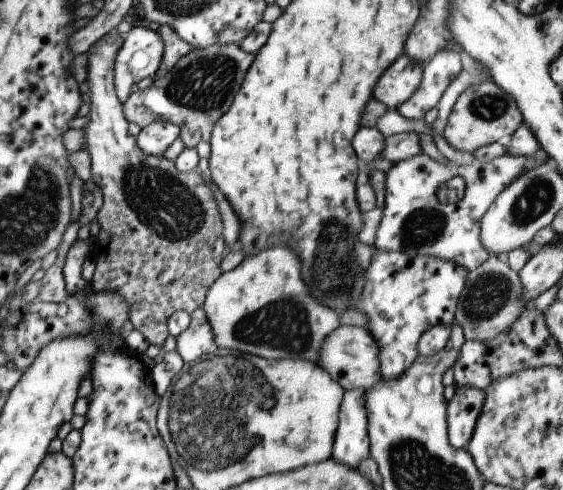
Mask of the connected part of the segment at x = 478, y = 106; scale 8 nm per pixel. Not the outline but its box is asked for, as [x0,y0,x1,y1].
[443,80,523,153]

